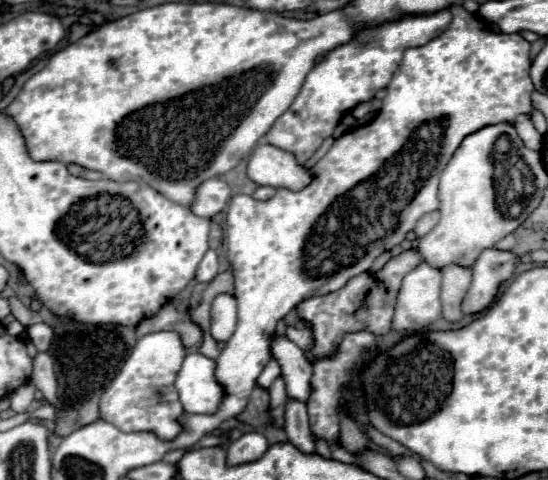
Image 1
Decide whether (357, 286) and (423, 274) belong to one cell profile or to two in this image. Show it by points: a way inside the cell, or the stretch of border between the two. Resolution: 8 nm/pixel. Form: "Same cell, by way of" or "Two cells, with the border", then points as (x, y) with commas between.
Two cells, with the border (391, 329), (391, 322), (403, 278), (411, 270), (414, 270), (415, 266), (419, 265), (419, 262), (423, 262)

